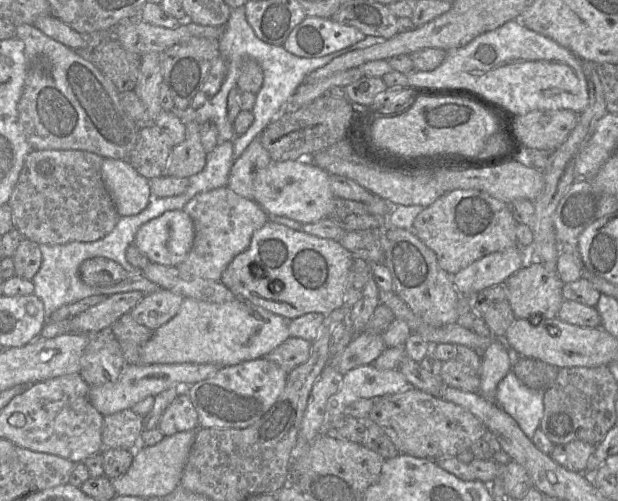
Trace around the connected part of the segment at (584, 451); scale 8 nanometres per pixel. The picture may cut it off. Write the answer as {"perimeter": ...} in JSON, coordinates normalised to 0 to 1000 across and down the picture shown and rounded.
{"perimeter":[[[924,880],[916,886],[898,888],[890,912],[921,940],[947,944],[963,890],[945,880]]]}

